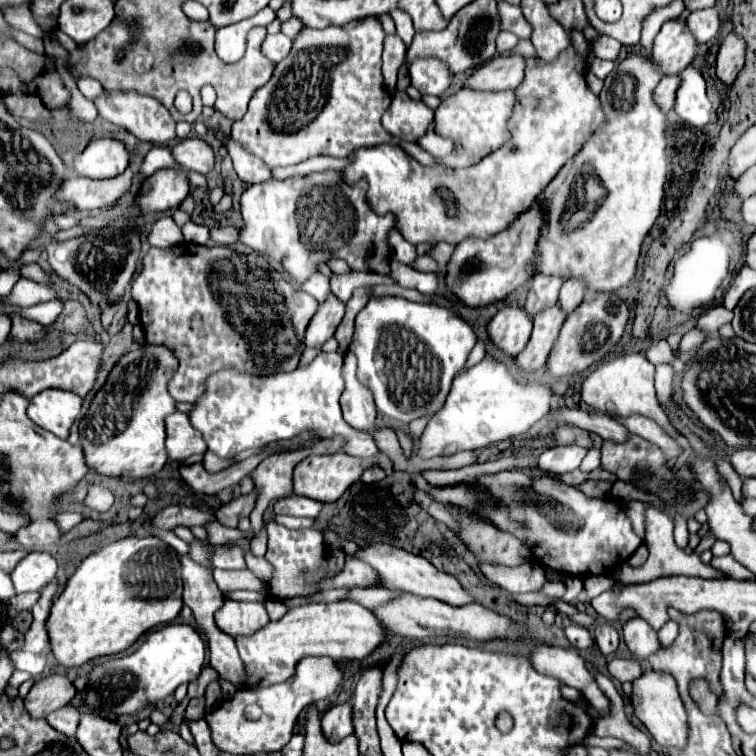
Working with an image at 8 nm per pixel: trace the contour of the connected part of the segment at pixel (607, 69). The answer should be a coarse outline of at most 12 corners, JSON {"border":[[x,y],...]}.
{"border":[[595,57],[590,68],[598,78],[604,80],[614,69],[615,62]]}

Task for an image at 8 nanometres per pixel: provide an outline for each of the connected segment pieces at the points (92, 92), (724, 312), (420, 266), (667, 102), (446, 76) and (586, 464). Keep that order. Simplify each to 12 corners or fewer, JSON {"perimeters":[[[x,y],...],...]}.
{"perimeters":[[[78,79],[78,89],[90,101],[104,89],[96,79]],[[726,307],[709,308],[700,315],[696,325],[718,332],[727,321],[732,321],[733,311]],[[428,255],[419,256],[413,268],[435,272],[437,263]],[[666,75],[654,89],[656,105],[668,113],[674,107],[678,75]],[[416,57],[408,67],[424,95],[444,95],[450,69],[438,57]],[[590,449],[580,469],[590,473],[600,467],[600,451]]]}

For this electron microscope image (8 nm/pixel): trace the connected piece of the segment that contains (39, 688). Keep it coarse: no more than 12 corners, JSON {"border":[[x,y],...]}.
{"border":[[66,675],[32,685],[24,707],[34,719],[68,705],[76,689]]}

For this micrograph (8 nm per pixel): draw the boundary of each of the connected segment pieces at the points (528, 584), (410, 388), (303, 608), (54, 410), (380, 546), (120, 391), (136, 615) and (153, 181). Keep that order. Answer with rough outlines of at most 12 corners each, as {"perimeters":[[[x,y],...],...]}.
{"perimeters":[[[480,565],[482,575],[510,593],[538,591],[544,567]],[[382,295],[350,351],[376,409],[442,409],[474,331],[450,309]],[[348,599],[292,607],[236,637],[256,689],[302,657],[364,659],[392,633]],[[66,389],[40,391],[28,417],[66,439],[82,397]],[[386,541],[364,547],[384,589],[450,605],[476,599],[430,561]],[[126,353],[80,421],[86,465],[152,477],[176,357]],[[124,537],[54,599],[56,661],[126,651],[182,609],[178,553]],[[180,167],[160,169],[144,181],[138,209],[178,207],[190,181]]]}

